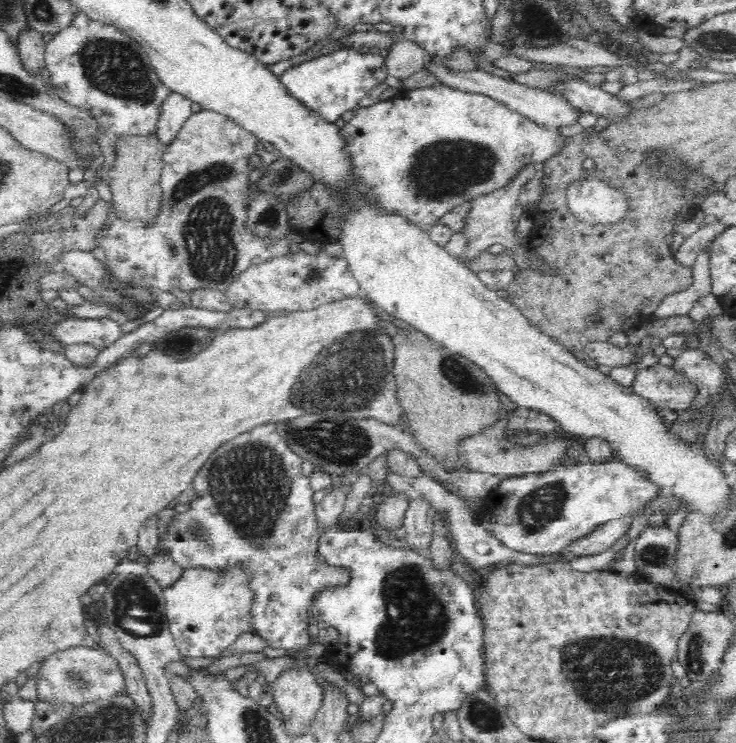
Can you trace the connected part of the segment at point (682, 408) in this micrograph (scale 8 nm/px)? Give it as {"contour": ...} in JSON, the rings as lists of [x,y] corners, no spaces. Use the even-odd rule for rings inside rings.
{"contour":[[[660,363],[638,367],[631,390],[650,399],[656,408],[668,408],[676,413],[688,412],[699,400],[696,381],[684,372]]]}

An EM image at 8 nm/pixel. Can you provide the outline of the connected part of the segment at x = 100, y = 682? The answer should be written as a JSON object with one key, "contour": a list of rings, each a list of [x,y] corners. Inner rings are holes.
{"contour":[[[76,646],[56,651],[37,672],[37,694],[42,701],[68,701],[76,707],[88,701],[109,699],[124,688],[124,679],[118,661],[102,648],[100,651]]]}

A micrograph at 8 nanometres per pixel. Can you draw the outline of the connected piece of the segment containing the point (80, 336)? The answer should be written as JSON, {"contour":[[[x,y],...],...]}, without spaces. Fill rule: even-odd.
{"contour":[[[109,316],[94,319],[61,317],[56,318],[56,322],[52,334],[64,345],[90,343],[104,350],[123,335],[120,324]]]}

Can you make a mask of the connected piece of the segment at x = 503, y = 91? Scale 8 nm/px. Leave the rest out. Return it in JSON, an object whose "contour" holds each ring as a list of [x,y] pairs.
{"contour":[[[427,62],[425,68],[436,73],[438,82],[442,82],[446,86],[454,87],[461,91],[477,92],[499,100],[508,109],[522,114],[522,116],[539,126],[559,130],[560,128],[566,128],[566,126],[580,125],[582,112],[560,94],[552,94],[552,92],[544,89],[528,87],[528,85],[520,84],[510,79],[504,79],[498,75],[483,71],[480,68],[470,72],[448,72],[438,62]]]}

